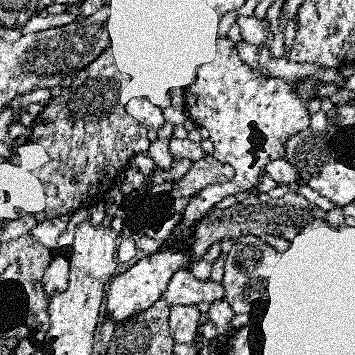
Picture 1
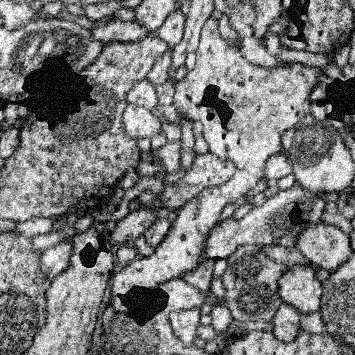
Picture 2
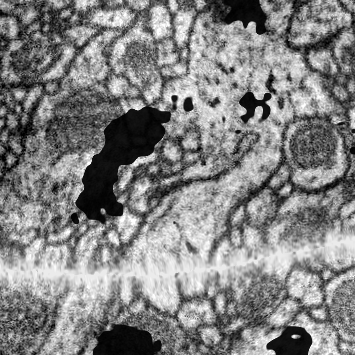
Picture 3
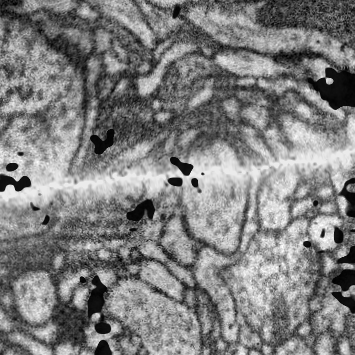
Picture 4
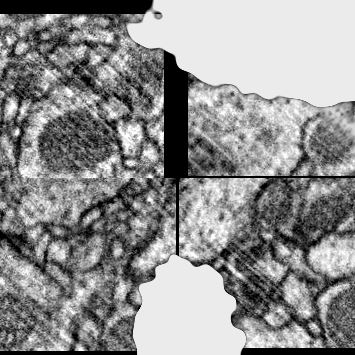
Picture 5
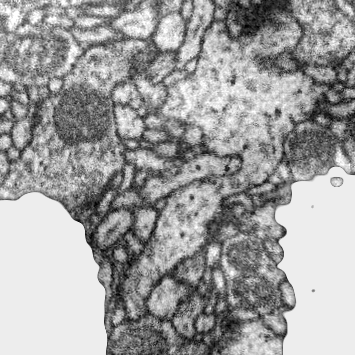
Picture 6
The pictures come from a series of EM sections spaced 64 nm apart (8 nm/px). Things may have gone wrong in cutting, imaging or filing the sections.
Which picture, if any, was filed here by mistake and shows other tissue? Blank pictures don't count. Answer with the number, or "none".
4

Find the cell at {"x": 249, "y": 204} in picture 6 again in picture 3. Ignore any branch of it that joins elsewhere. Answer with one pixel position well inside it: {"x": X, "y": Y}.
{"x": 251, "y": 235}

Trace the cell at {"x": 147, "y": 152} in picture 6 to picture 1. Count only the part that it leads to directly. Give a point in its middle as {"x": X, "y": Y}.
{"x": 189, "y": 150}

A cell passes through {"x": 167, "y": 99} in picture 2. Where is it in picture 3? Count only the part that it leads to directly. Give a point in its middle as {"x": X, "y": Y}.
{"x": 134, "y": 57}

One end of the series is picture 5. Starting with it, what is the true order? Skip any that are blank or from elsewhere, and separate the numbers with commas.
5, 3, 6, 2, 1

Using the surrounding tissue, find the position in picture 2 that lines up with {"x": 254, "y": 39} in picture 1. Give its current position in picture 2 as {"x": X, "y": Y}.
{"x": 237, "y": 31}

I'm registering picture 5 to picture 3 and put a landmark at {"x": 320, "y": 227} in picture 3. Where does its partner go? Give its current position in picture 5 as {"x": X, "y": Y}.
{"x": 333, "y": 218}

